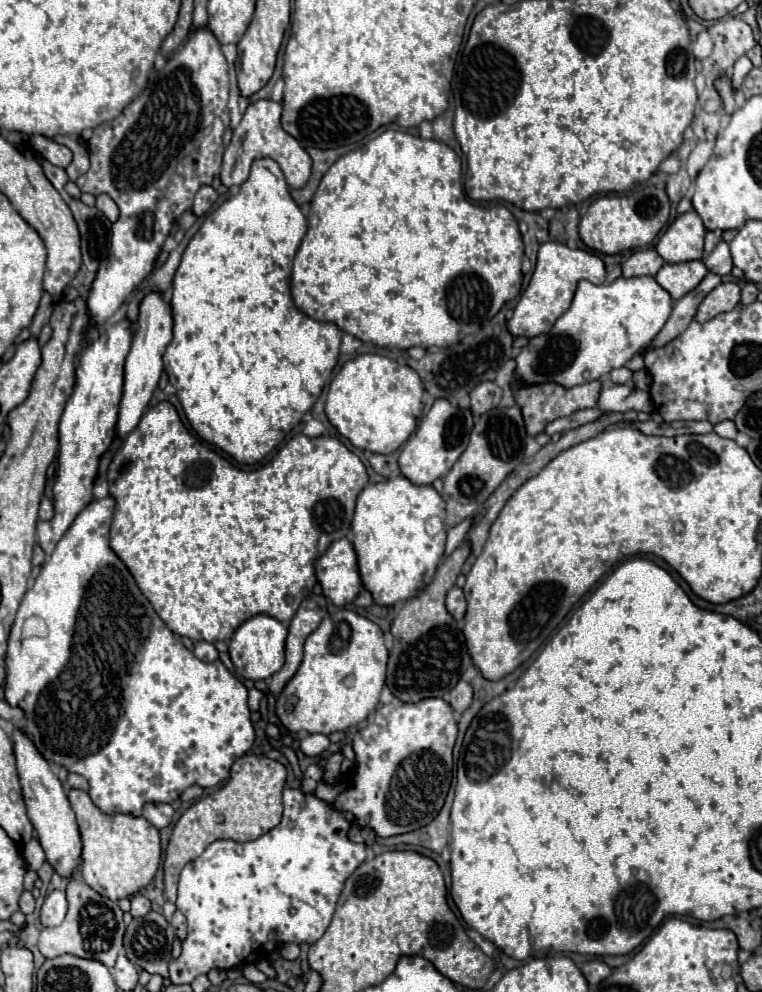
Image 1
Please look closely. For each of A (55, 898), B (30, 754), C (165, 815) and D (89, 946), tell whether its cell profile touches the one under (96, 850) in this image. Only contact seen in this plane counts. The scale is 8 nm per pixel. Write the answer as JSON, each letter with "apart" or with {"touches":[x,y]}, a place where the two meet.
{"A":"apart","B":{"touches":[77,826]},"C":{"touches":[150,823]},"D":{"touches":[94,889]}}

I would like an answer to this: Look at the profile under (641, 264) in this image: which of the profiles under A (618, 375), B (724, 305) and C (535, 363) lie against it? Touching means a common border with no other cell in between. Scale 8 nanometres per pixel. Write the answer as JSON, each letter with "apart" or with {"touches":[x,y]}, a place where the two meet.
{"A":"apart","B":"apart","C":{"touches":[637,276]}}

